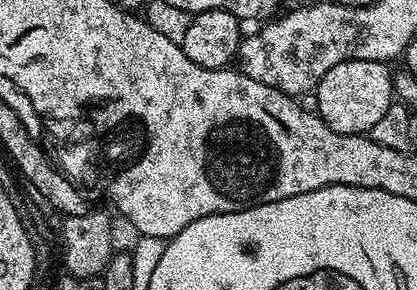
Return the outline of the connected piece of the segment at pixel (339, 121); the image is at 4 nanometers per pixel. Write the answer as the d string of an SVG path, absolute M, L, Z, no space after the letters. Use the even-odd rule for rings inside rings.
M348 60L339 62L323 74L323 78L317 83L315 97L317 96L316 115L331 130L335 130L344 136L359 136L368 134L383 118L387 106L395 103L393 90L394 73L389 72L390 65L379 60Z

